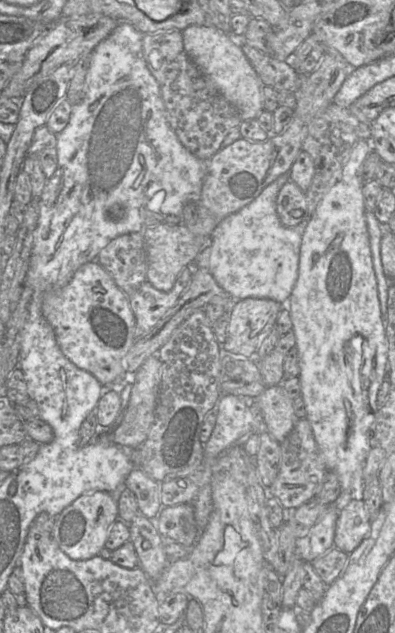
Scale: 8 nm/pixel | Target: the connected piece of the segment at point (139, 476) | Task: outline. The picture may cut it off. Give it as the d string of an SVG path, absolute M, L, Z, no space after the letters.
M135 467L126 477L123 487L135 494L140 514L147 518L154 518L158 515L162 508L160 483L139 467Z

